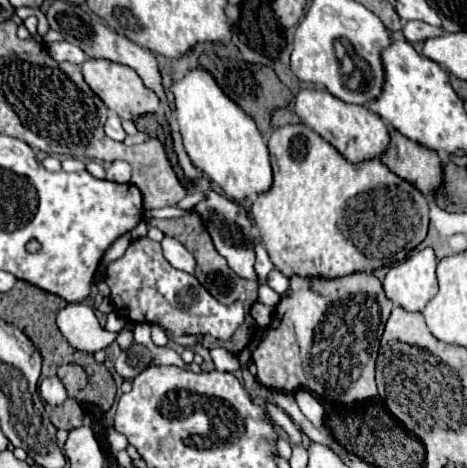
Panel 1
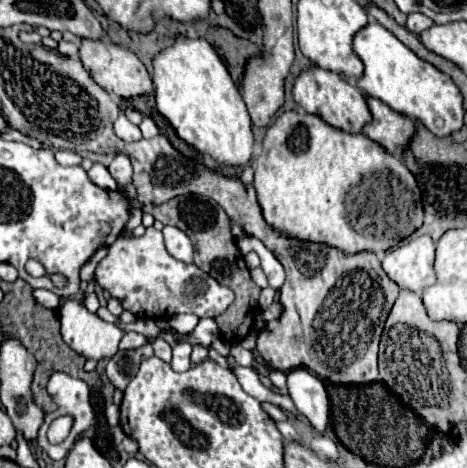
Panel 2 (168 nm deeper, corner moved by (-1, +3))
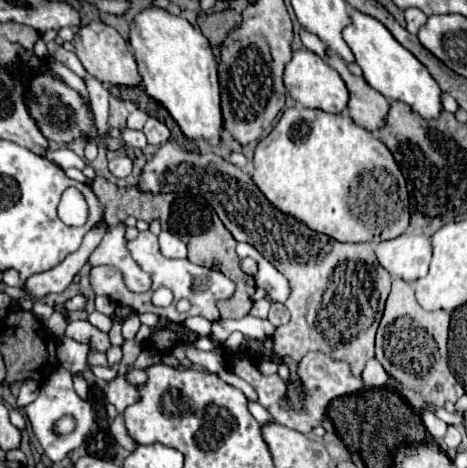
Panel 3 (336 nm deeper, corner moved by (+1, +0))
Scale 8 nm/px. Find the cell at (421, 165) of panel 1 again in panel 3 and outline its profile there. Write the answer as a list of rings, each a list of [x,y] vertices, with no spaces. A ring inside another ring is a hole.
[[[329,51],[329,55],[327,55],[327,63],[341,75],[341,79],[345,81],[345,85],[349,89],[351,119],[359,127],[365,127],[367,131],[379,131],[385,125],[389,101],[381,93],[373,91],[373,87],[369,87],[363,77],[351,75],[345,61],[341,57],[337,57],[333,51]]]

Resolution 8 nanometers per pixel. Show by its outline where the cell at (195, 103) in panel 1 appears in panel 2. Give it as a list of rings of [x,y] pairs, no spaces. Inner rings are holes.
[[[177,34],[173,44],[165,46],[157,56],[153,56],[153,96],[157,110],[171,122],[179,138],[195,146],[201,154],[211,154],[215,160],[225,164],[247,164],[251,160],[255,140],[245,102],[239,96],[239,90],[231,80],[225,64],[205,38],[187,38]]]

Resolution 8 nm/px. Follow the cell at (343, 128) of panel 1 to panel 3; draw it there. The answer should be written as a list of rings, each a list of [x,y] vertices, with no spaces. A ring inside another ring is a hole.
[[[295,51],[285,67],[285,89],[289,95],[307,109],[321,109],[325,113],[343,113],[349,105],[349,91],[335,69],[331,69],[319,55],[311,51]]]

